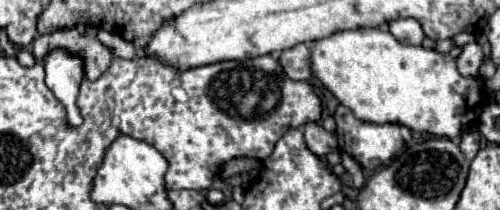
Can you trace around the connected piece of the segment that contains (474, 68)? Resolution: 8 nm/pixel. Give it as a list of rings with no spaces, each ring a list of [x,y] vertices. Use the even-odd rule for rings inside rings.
[[[469,43],[463,47],[461,55],[457,57],[457,67],[459,67],[459,73],[461,75],[471,75],[471,77],[477,77],[479,75],[479,65],[483,61],[483,51],[481,51],[481,45],[479,43]]]

